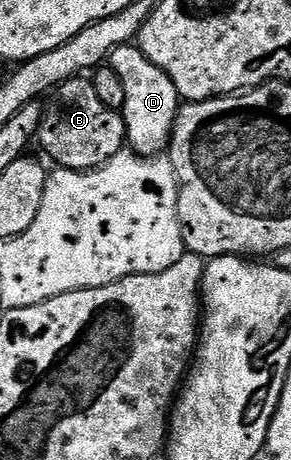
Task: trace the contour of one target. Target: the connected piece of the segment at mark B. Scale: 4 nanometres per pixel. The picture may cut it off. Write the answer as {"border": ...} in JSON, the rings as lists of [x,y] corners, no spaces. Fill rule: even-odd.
{"border":[[[90,79],[65,81],[59,85],[55,98],[55,105],[46,109],[39,125],[37,140],[43,143],[44,150],[56,160],[54,163],[58,167],[90,172],[93,168],[103,167],[118,152],[124,151],[127,127],[123,117],[97,98],[97,90]]]}

